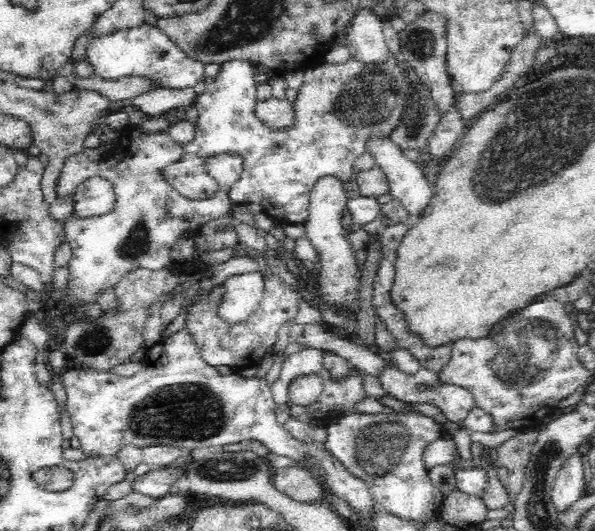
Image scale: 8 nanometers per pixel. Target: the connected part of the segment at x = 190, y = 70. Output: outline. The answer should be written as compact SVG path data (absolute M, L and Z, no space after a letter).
M143 21L137 26L119 29L107 36L89 40L85 59L93 65L93 75L109 80L123 77L146 78L154 88L180 89L194 87L203 80L206 64L191 57L178 42L155 23Z

